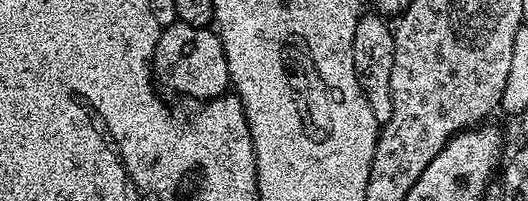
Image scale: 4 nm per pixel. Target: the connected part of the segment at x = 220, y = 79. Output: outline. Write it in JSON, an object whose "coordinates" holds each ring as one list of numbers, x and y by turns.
{"coordinates":[[177,20,174,25,161,29,160,39,152,57,152,72,161,87,173,90,184,98,218,98,230,86,230,75,224,45,215,29,191,26]]}

